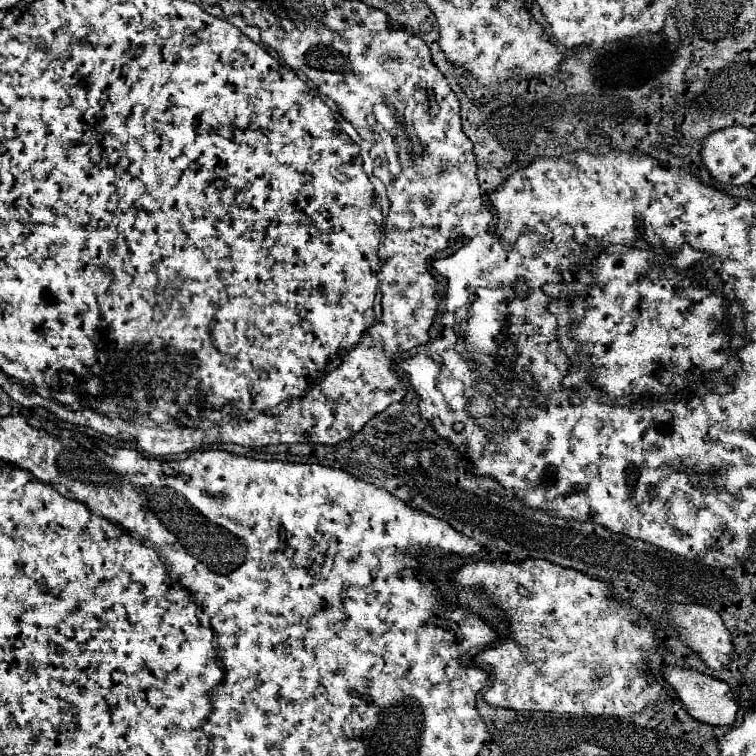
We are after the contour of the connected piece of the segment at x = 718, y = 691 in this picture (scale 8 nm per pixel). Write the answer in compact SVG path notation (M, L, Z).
M667 666L663 670L663 674L665 674L665 680L675 688L677 696L683 700L687 712L695 720L699 720L703 724L711 724L711 726L727 726L727 724L735 722L737 700L735 700L735 694L733 694L733 690L729 688L727 682L715 680L707 674L693 672L693 670L687 670L687 668L677 668L677 666Z

